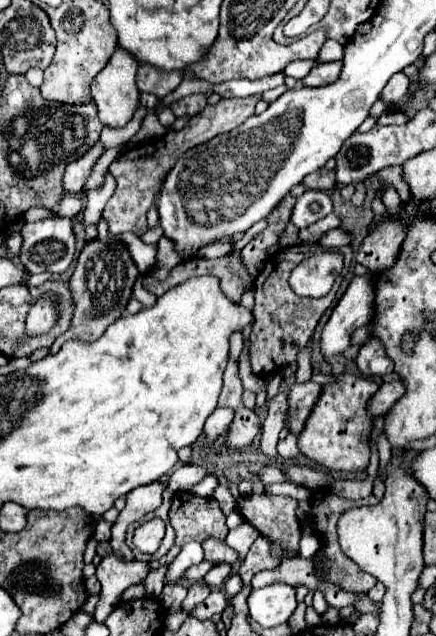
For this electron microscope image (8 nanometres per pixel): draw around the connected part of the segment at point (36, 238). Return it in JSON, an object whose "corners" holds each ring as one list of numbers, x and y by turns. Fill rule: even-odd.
{"corners":[[50,216,50,218,42,218,38,222,30,222,22,228,22,236,24,236,24,244,20,250,20,264,30,270,32,274,38,272,52,272,52,274,60,274,64,272,74,256,76,250,76,238,72,232,72,220,64,218,64,216]]}

